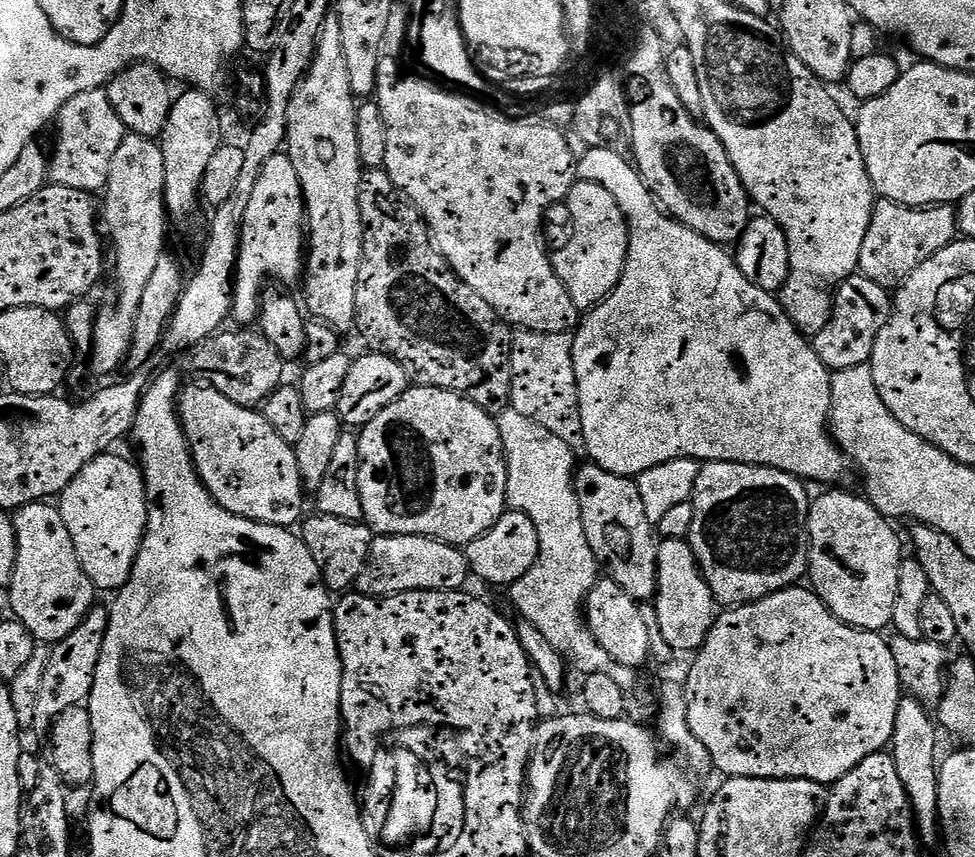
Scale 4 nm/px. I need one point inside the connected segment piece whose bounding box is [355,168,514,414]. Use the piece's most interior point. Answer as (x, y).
(411, 306)

